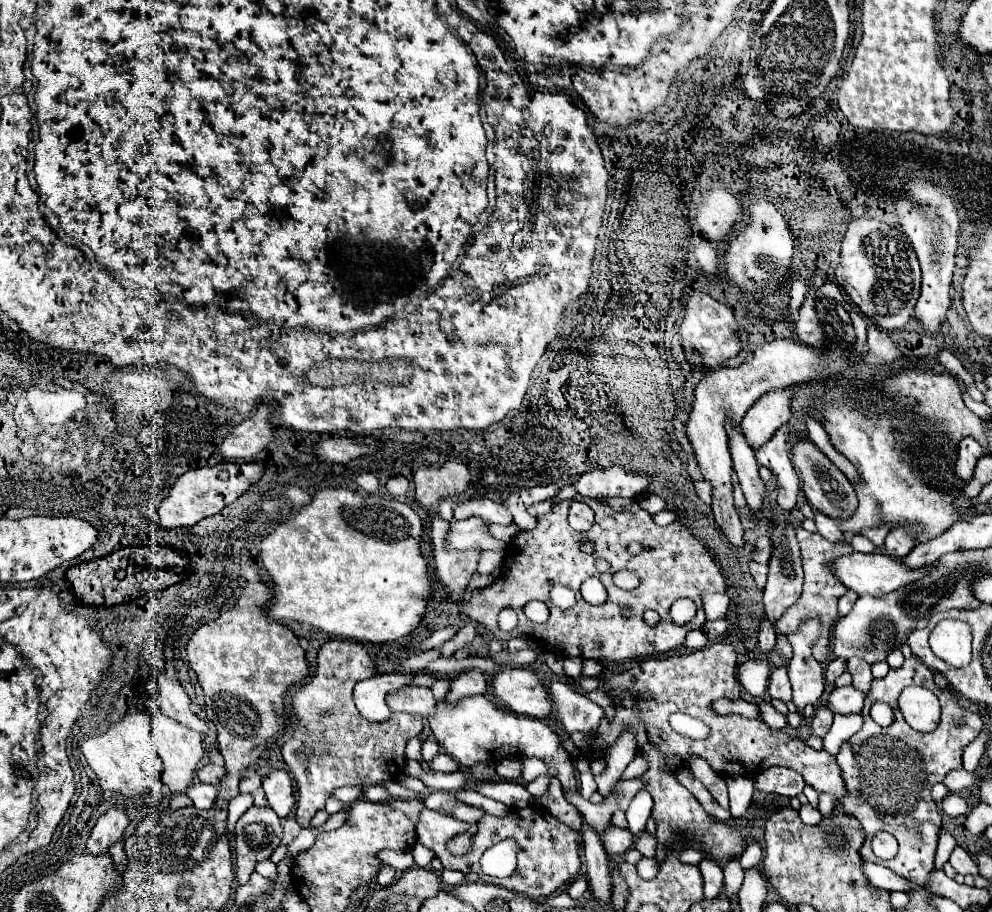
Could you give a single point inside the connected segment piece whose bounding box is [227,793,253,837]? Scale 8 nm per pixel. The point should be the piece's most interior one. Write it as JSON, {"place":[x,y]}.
{"place":[241,803]}

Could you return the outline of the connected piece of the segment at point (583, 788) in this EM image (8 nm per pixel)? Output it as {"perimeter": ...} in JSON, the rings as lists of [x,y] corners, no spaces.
{"perimeter":[[[585,773],[581,777],[581,783],[579,783],[579,793],[583,799],[589,799],[593,793],[597,791],[597,785],[595,785],[595,779],[593,779],[593,773]]]}

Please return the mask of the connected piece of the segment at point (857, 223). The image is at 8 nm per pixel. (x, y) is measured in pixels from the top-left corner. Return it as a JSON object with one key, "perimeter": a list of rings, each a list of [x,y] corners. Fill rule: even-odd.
{"perimeter":[[[855,219],[841,239],[841,261],[835,269],[835,281],[879,329],[899,331],[909,323],[917,303],[921,269],[907,235],[875,219]]]}

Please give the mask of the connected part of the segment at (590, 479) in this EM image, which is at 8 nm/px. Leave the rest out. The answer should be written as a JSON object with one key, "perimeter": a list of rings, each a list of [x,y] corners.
{"perimeter":[[[621,467],[595,469],[573,481],[583,497],[637,497],[647,489],[647,477],[625,473]]]}

